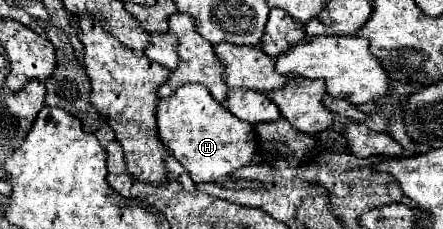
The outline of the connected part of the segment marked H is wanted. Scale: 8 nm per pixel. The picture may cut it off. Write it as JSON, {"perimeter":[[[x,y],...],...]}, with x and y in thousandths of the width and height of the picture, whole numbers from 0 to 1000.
{"perimeter":[[[413,371],[381,432],[363,432],[354,459],[354,555],[363,616],[413,712],[440,799],[576,817],[576,790],[521,790],[526,747],[589,703],[571,546],[526,511],[458,371]]]}

